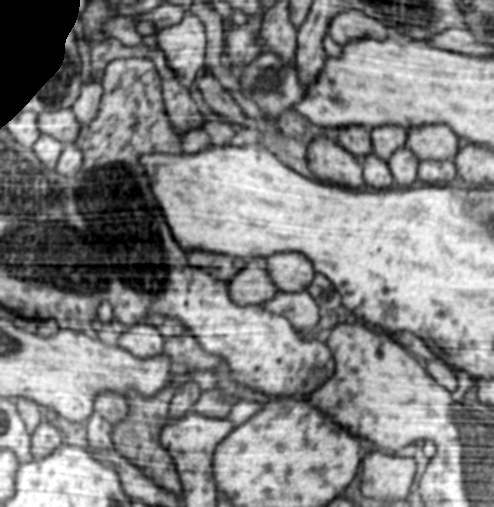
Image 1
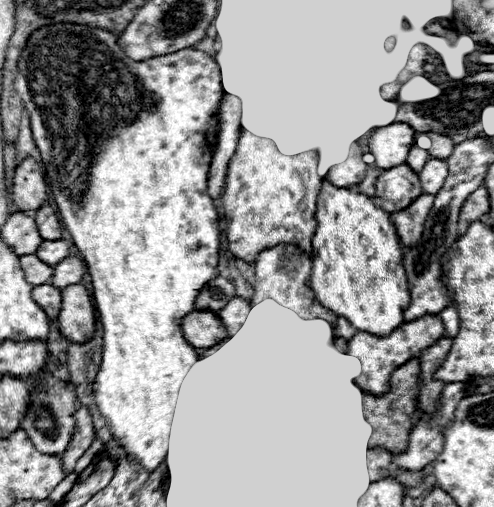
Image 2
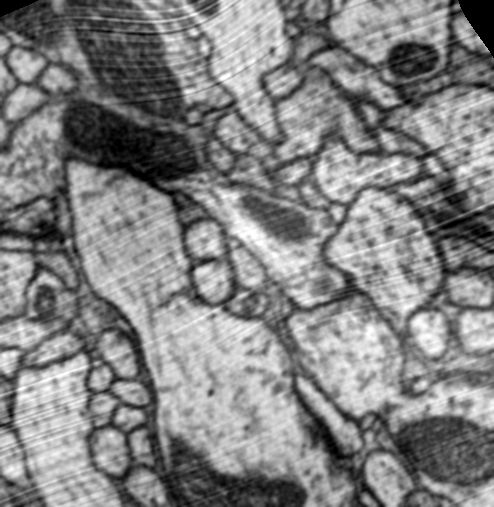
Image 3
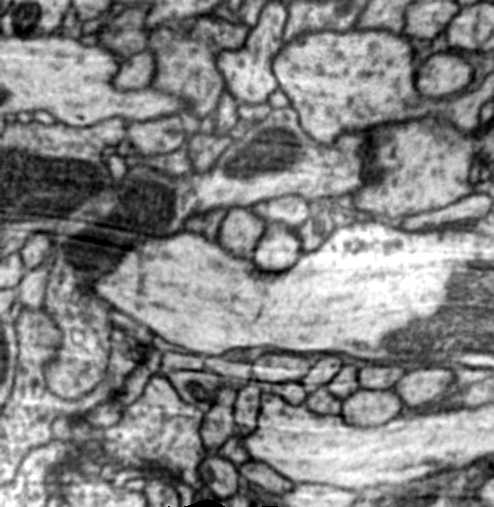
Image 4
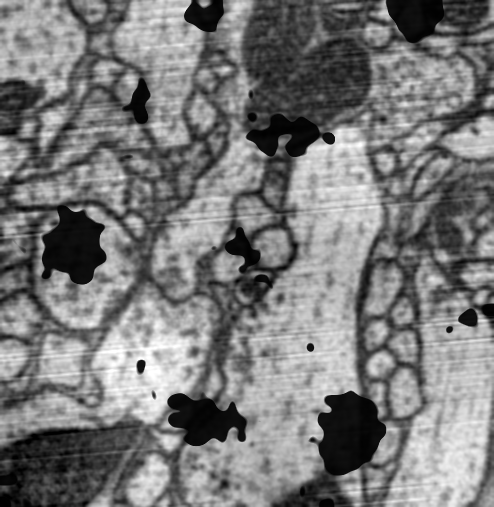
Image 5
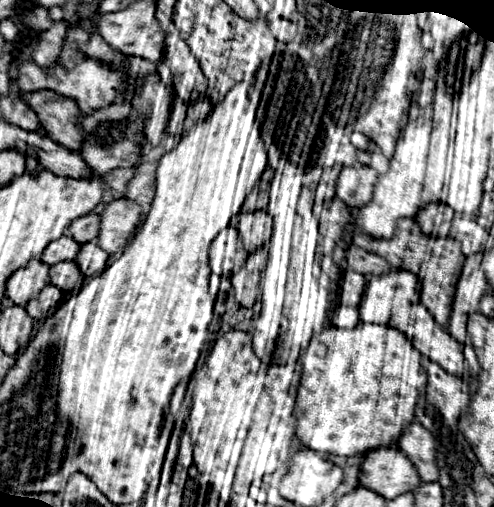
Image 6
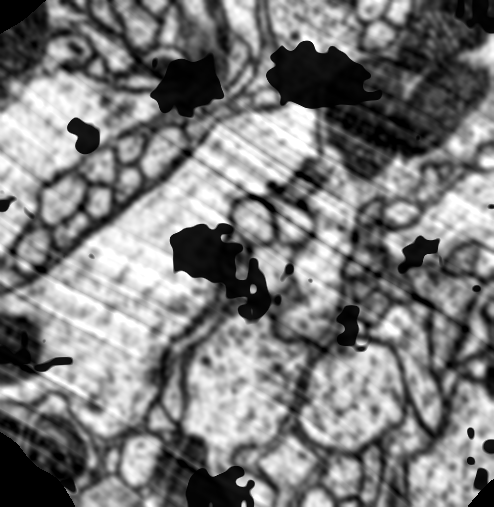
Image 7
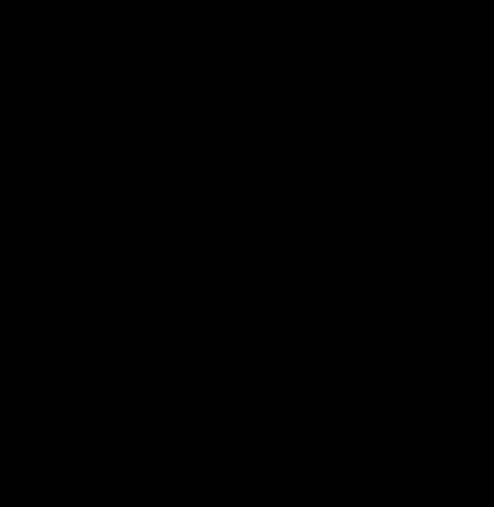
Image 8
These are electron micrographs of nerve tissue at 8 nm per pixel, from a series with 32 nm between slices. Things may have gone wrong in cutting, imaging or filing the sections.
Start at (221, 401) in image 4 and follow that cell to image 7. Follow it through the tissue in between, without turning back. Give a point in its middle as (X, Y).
(141, 25)

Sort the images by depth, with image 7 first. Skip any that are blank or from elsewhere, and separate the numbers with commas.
7, 5, 1, 6, 2, 3, 4

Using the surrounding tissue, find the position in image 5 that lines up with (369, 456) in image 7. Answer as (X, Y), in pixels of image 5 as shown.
(20, 278)

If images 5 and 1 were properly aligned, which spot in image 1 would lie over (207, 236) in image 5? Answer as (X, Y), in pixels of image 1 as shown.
(271, 333)

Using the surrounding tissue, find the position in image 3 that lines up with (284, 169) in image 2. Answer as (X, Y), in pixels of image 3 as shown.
(368, 355)

